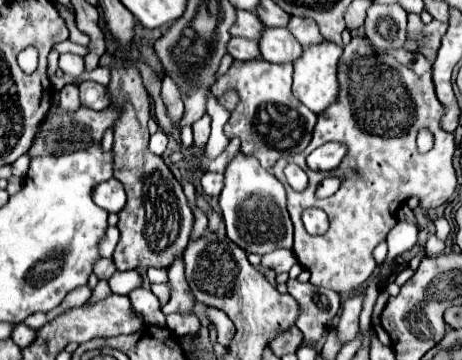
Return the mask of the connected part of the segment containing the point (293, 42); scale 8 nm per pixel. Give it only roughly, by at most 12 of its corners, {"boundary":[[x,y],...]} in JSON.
{"boundary":[[265,27],[261,57],[293,63],[303,47],[285,27]]}

